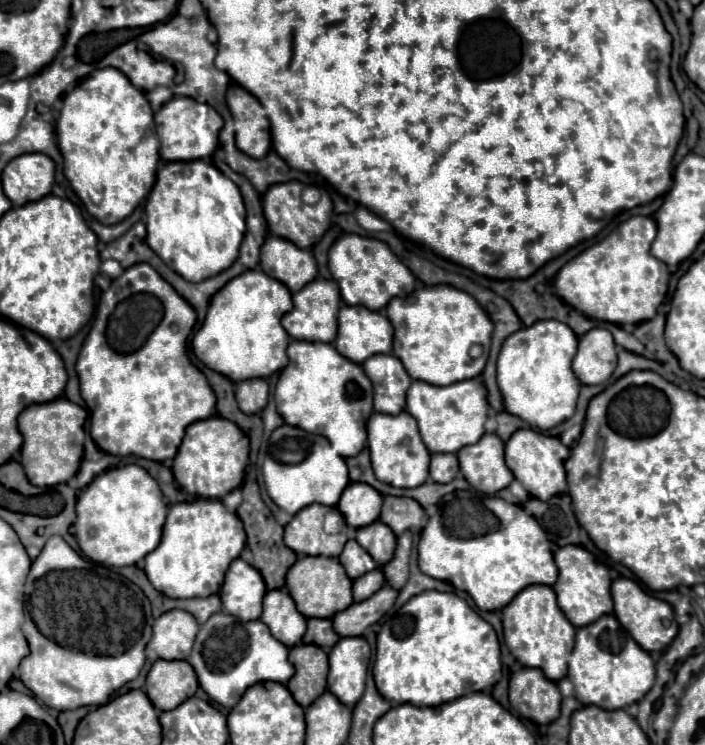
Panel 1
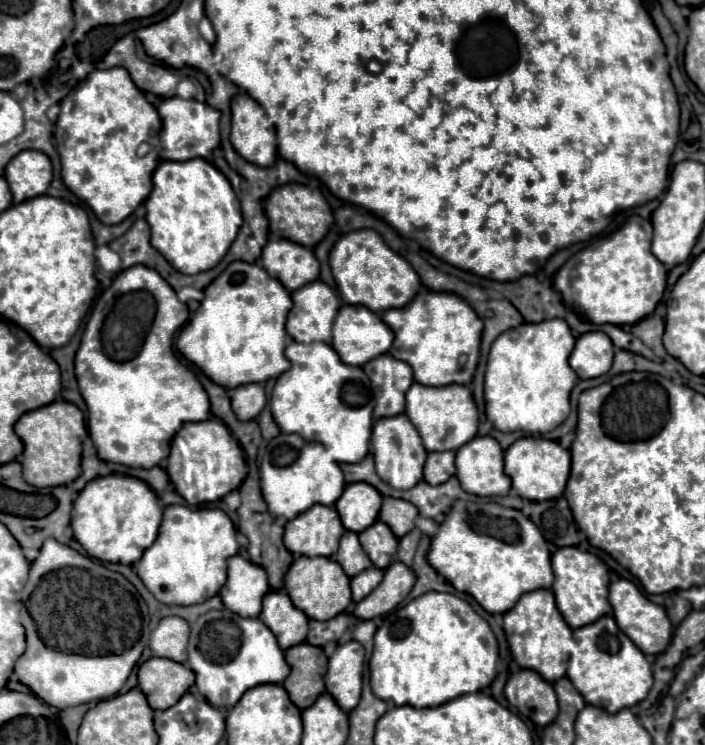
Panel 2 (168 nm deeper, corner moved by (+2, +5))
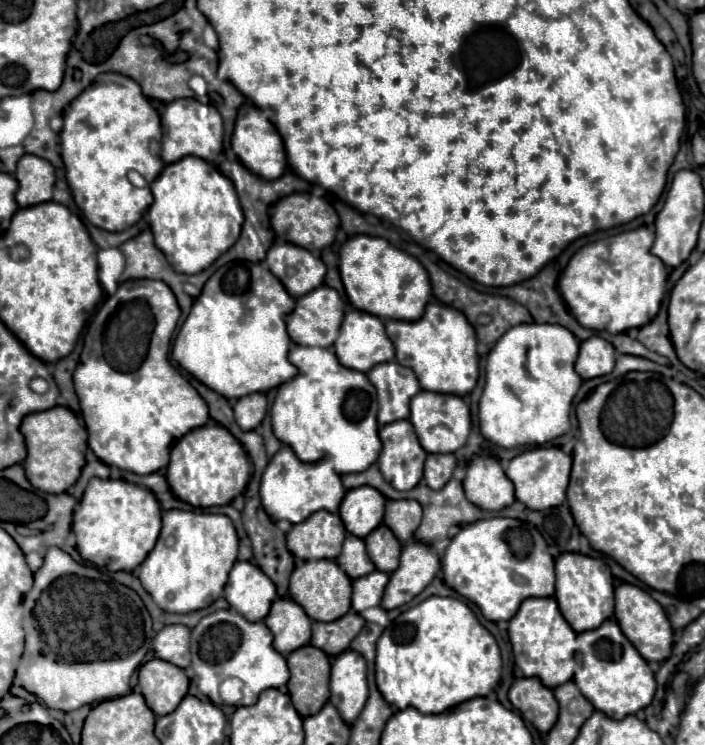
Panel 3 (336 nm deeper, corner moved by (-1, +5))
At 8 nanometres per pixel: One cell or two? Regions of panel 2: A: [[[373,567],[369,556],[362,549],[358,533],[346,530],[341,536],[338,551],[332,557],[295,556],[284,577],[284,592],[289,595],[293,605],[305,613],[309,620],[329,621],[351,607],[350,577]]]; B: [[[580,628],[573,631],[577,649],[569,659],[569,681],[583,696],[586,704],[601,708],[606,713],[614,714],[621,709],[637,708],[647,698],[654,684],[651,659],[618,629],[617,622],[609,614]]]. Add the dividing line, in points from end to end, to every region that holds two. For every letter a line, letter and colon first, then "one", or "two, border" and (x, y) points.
A: two, border (331, 558), (341, 568), (349, 578)
B: one

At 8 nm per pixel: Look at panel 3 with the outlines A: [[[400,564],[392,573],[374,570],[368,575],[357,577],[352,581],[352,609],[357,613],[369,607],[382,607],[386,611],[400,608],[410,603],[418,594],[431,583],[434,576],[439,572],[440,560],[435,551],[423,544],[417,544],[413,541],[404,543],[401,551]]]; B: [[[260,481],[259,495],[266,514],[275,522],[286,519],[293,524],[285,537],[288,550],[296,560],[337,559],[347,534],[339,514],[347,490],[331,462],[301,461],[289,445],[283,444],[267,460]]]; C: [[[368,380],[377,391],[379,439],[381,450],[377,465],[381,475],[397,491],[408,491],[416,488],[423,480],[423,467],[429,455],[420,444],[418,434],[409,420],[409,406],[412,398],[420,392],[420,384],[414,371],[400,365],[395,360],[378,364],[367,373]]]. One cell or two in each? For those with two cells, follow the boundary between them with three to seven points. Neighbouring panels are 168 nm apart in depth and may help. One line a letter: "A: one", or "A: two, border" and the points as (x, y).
A: two, border (389, 574), (383, 590), (379, 605)
B: two, border (338, 512), (326, 509), (316, 510), (303, 520), (293, 524)
C: two, border (408, 419), (402, 418), (389, 421), (379, 426)

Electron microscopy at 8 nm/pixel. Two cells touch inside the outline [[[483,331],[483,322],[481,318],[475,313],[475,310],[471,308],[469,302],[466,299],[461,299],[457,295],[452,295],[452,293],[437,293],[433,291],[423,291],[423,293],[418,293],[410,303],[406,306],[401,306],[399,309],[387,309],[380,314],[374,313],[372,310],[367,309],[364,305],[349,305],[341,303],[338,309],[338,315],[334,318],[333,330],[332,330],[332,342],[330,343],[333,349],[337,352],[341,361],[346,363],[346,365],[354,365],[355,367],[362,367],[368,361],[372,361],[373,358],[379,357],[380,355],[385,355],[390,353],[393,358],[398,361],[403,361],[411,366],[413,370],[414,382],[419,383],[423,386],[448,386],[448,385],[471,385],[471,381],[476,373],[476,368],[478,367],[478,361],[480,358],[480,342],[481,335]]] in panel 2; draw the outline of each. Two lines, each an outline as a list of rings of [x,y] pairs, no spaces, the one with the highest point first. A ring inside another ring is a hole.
[[[423,291],[408,305],[387,309],[380,317],[394,333],[389,353],[411,366],[414,382],[423,386],[471,385],[480,358],[483,322],[466,299]]]
[[[341,303],[338,315],[334,318],[332,342],[330,344],[346,365],[363,368],[363,365],[372,361],[373,358],[388,354],[393,341],[394,333],[381,320],[380,314],[374,313],[364,305]]]

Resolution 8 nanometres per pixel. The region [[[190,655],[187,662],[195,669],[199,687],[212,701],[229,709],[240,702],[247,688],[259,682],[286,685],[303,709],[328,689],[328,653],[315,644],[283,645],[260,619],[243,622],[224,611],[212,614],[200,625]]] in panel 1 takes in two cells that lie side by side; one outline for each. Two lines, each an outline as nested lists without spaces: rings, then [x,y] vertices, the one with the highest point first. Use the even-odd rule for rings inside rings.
[[[221,611],[212,614],[207,622],[200,625],[192,646],[191,658],[188,658],[187,662],[195,669],[199,687],[207,695],[209,694],[210,699],[220,706],[232,709],[240,702],[247,688],[254,684],[272,681],[286,685],[286,682],[295,674],[295,667],[288,660],[289,650],[290,647],[283,645],[271,635],[271,631],[260,619],[243,622],[231,614]]]
[[[299,643],[290,647],[288,660],[295,667],[295,674],[286,686],[305,709],[328,689],[328,653],[315,644]]]

